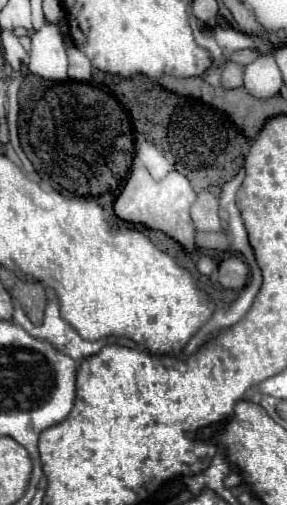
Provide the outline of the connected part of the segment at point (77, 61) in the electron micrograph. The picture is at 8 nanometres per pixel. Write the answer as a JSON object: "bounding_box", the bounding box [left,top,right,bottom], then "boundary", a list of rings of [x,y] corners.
{"bounding_box":[68,46,92,82],"boundary":[[[74,46],[68,48],[68,60],[70,60],[70,66],[68,66],[68,76],[72,80],[78,80],[78,82],[86,82],[90,80],[90,70],[92,70],[92,64],[90,60]]]}

